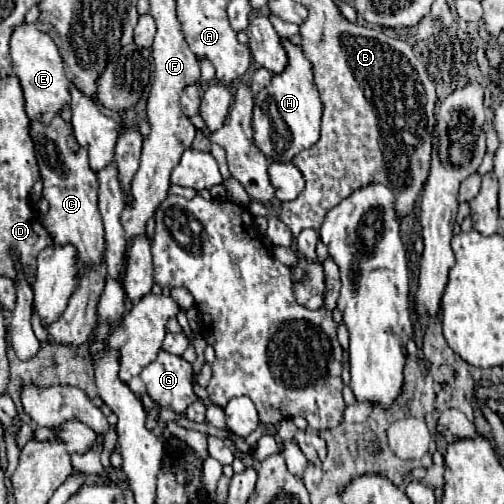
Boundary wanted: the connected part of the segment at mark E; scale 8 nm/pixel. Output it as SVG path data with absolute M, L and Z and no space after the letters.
M36 23L32 25L20 25L16 27L12 41L10 41L10 55L14 73L20 79L24 99L26 99L26 115L32 121L40 121L48 125L56 115L62 113L62 107L70 103L70 91L68 91L68 79L64 75L62 57L58 53L58 47L50 39L50 35L38 31Z

